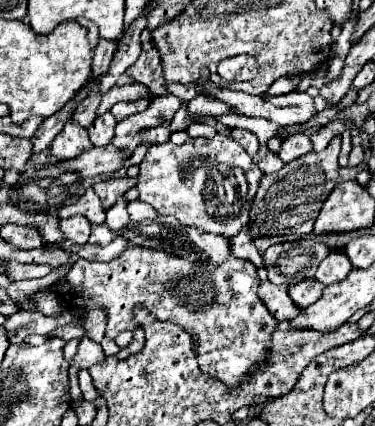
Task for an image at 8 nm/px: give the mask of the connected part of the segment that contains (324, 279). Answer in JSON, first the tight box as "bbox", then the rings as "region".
{"bbox":[314,249,352,285],"region":[[[332,249],[328,257],[318,265],[318,271],[314,277],[324,285],[332,285],[336,281],[342,281],[350,269],[352,269],[352,263],[344,253],[344,249]]]}

